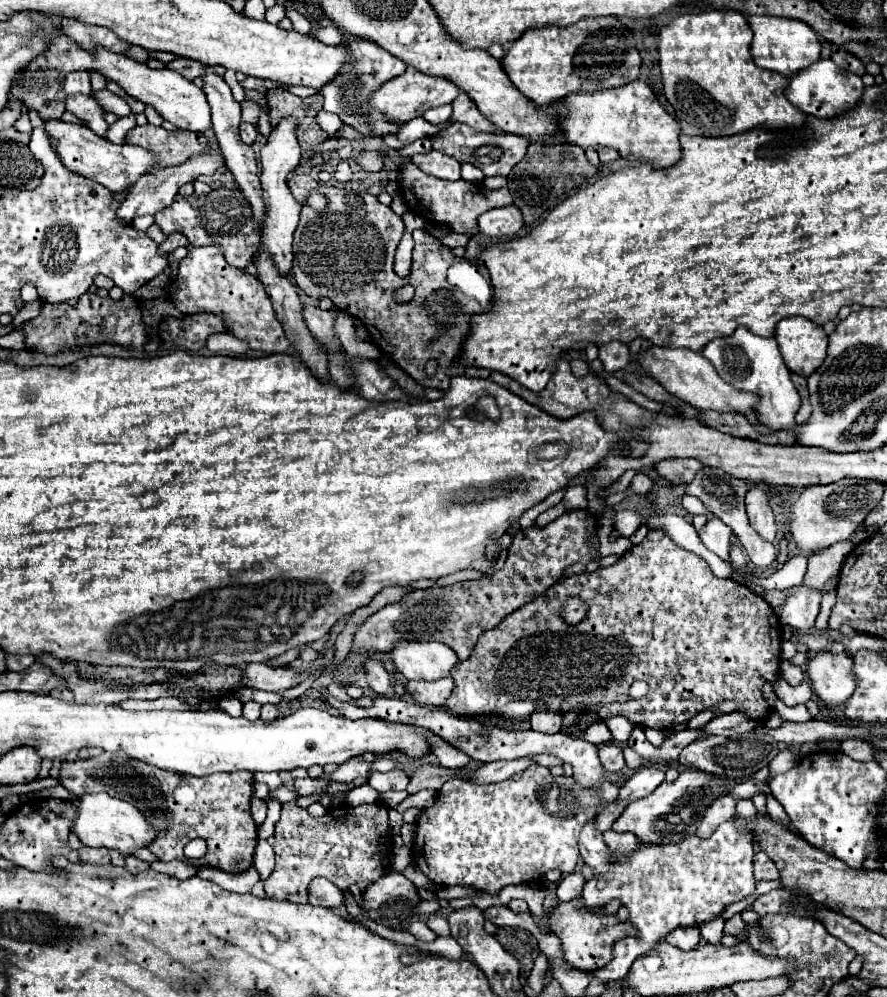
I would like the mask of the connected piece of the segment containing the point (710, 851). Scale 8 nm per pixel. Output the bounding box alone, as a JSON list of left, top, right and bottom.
[578,816,754,980]

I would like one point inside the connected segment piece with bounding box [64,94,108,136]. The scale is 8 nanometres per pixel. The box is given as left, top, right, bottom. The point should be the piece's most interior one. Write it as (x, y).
(86, 108)

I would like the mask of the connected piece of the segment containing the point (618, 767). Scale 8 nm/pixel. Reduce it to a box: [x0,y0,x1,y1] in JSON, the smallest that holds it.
[598,744,624,772]

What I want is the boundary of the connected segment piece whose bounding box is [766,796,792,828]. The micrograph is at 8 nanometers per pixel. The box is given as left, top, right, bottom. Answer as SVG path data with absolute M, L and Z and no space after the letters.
M768 796L768 814L770 814L770 818L774 818L774 822L780 822L782 826L792 826L792 822L790 822L790 818L788 818L788 814L784 812L784 808L776 802L776 798L774 796Z

